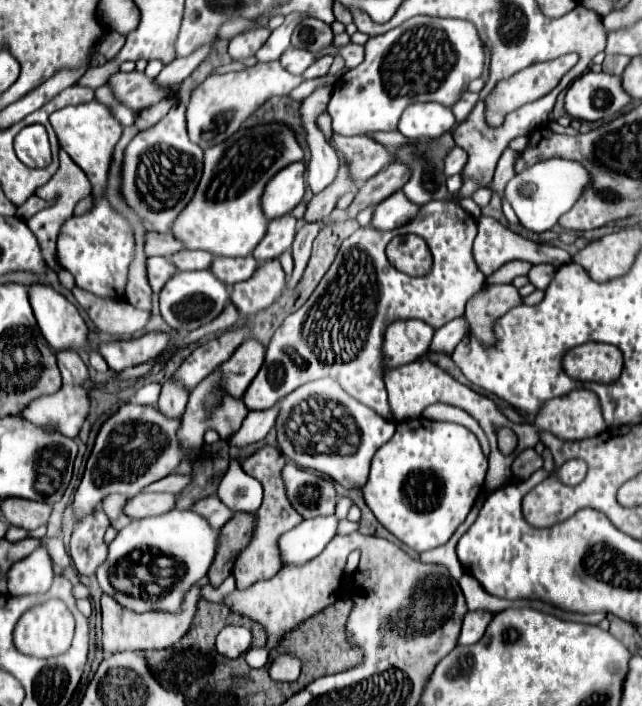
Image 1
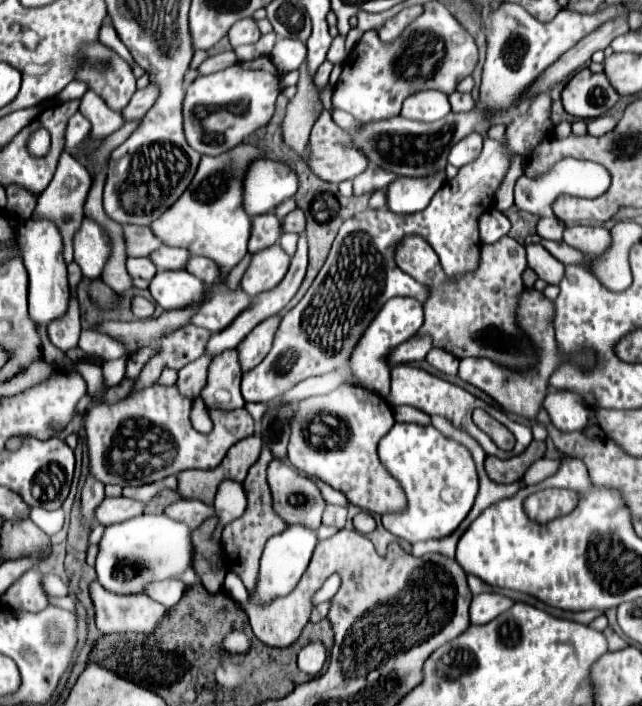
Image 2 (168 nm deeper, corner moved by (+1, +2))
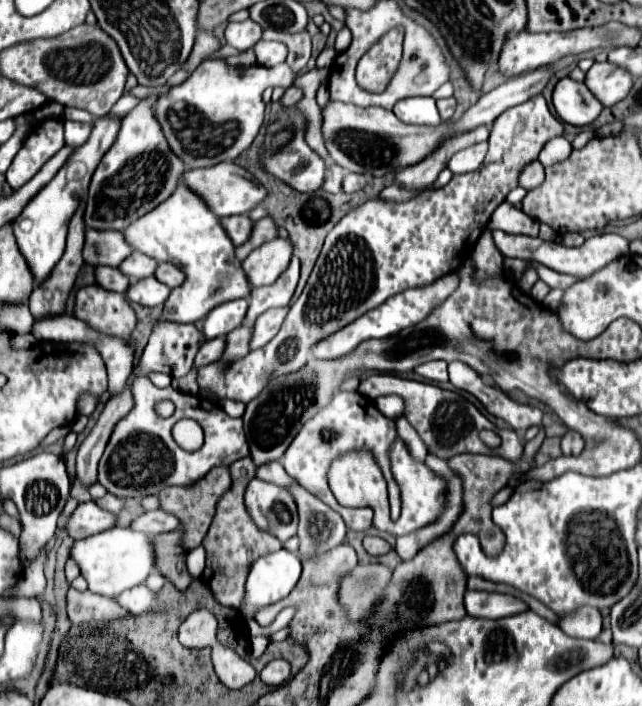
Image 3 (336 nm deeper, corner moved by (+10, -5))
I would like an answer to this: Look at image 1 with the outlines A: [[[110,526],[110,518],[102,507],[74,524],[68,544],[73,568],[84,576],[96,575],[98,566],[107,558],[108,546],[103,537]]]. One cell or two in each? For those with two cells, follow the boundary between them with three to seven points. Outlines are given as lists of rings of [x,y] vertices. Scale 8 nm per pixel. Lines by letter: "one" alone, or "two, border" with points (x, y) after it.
A: one

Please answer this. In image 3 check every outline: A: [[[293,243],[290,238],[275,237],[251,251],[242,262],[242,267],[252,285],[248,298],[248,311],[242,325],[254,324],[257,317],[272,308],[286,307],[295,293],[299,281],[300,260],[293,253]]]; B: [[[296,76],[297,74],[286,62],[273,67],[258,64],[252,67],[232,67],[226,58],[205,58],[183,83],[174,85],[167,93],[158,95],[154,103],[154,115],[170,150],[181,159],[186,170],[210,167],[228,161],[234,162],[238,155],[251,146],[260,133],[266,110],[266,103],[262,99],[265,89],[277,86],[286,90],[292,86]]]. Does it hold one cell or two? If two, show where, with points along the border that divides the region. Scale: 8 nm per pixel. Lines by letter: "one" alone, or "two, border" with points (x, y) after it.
A: two, border (293, 253), (286, 268), (274, 282), (252, 288)
B: one

